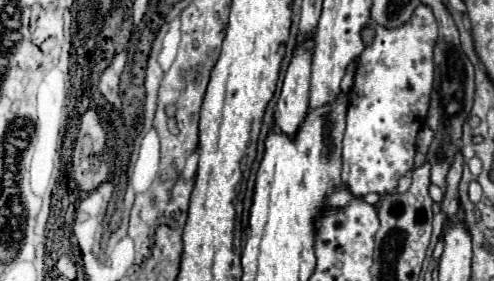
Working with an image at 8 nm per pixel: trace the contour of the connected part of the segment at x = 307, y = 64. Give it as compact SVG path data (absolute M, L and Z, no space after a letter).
M313 42L299 46L287 68L281 98L277 102L275 126L279 132L295 138L309 108L309 74L311 74Z

